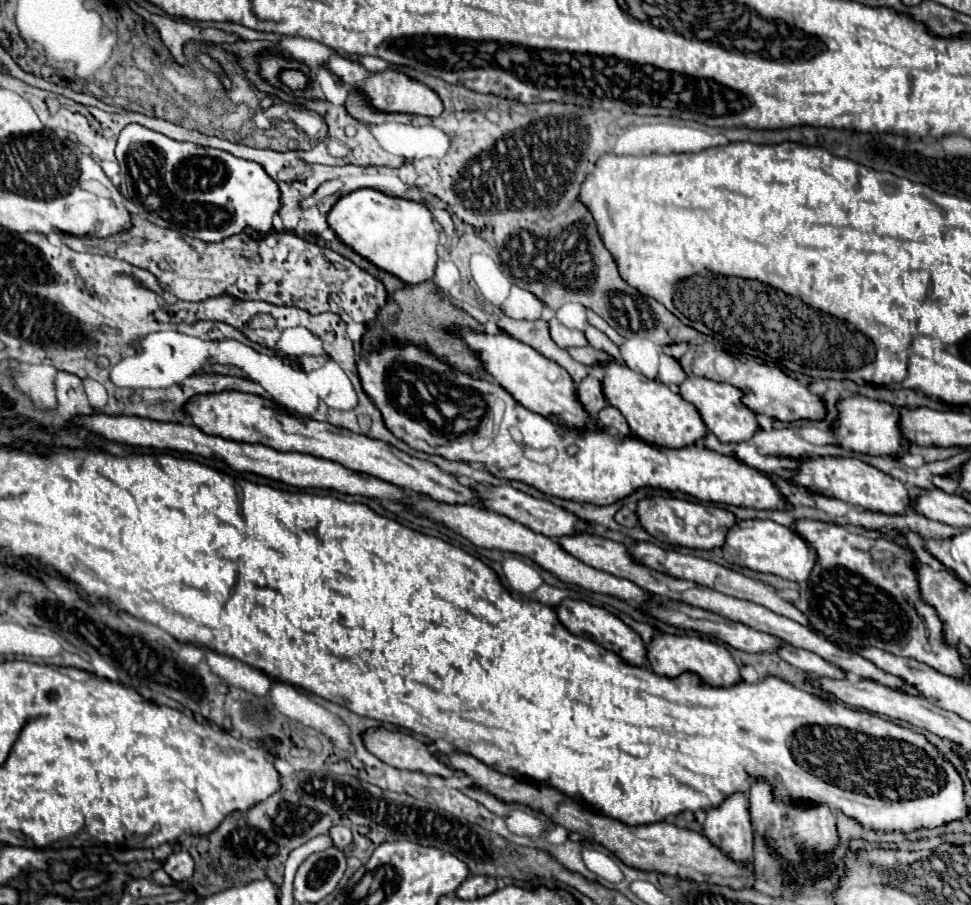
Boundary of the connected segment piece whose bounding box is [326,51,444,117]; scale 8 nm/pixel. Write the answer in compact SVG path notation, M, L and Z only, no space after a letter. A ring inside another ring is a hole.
M334 51L328 57L326 67L328 67L328 71L332 71L332 75L336 75L340 79L342 85L348 85L350 89L360 91L362 97L366 99L366 103L378 113L408 113L408 115L422 115L422 117L440 117L444 111L442 99L434 89L430 89L422 81L416 81L416 79L408 77L406 73L396 71L392 67L388 67L384 71L368 71L360 61L346 59L338 51Z

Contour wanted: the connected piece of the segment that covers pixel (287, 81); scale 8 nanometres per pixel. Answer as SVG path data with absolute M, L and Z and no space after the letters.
M282 69L282 71L280 71L280 81L282 81L286 87L290 87L292 91L296 91L296 89L306 89L306 87L312 83L312 79L310 79L304 71L298 71L298 69Z

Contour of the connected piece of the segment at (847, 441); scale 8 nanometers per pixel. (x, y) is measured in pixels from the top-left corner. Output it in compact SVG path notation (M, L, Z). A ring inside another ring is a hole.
M848 395L838 399L836 409L838 409L838 417L830 429L832 429L832 435L838 437L838 445L842 445L844 449L870 453L870 455L892 455L892 453L906 451L906 443L900 443L900 437L902 437L898 429L900 411L896 409L894 413L894 407L890 403L874 401L864 395Z

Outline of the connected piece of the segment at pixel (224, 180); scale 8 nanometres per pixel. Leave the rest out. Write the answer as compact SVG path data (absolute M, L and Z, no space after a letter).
M136 123L120 133L114 153L120 165L120 193L156 227L184 231L184 235L204 241L220 241L242 233L246 227L252 227L258 233L272 231L272 215L280 209L280 191L268 173L254 161L238 159L220 149L180 143Z

